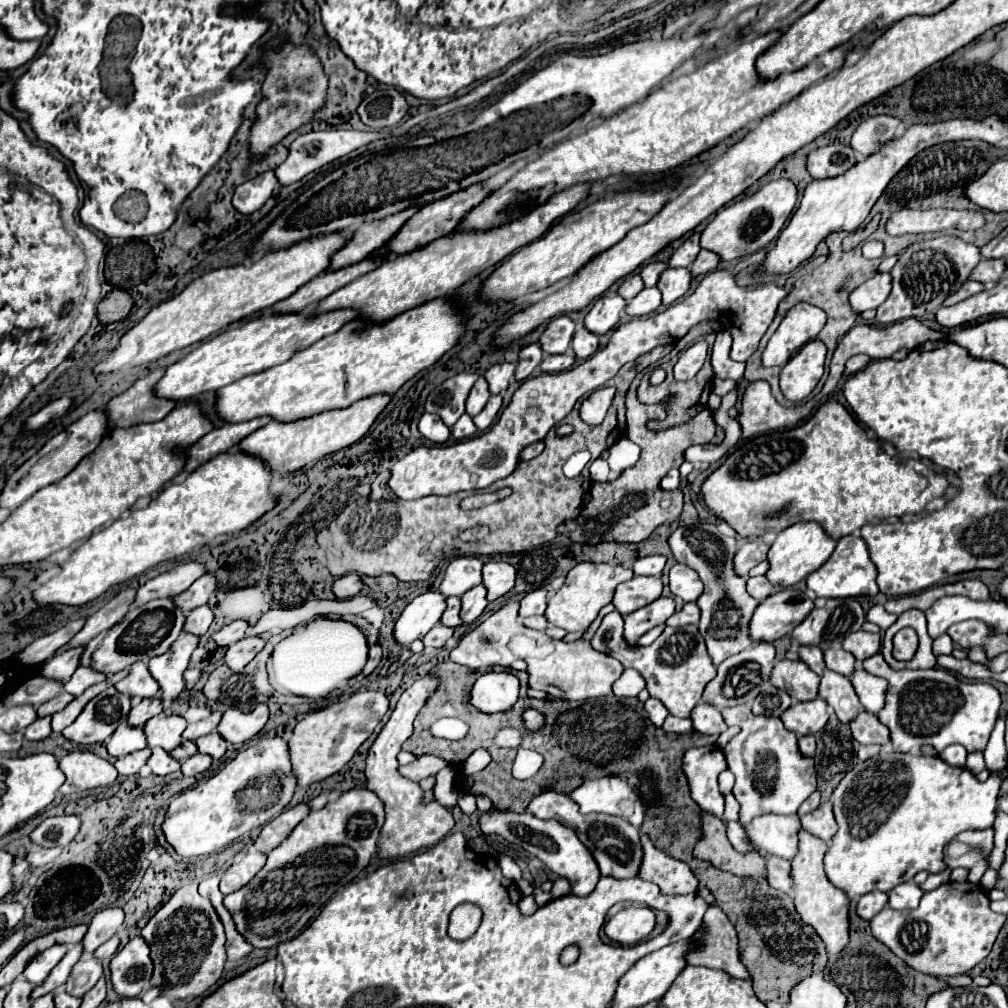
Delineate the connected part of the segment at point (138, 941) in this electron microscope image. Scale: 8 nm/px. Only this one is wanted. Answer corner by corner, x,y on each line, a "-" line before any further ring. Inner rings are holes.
134,936
110,962
110,980
120,996
138,996
150,988
154,964
150,960
150,948
142,936

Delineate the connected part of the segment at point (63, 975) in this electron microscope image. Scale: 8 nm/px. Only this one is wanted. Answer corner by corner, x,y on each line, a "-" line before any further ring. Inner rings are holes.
70,944
68,946
68,952
60,960
60,964
54,966
54,970
50,972
50,976
40,986
36,986
32,990
30,1000
36,1000
36,998
40,998
40,996
44,996
44,994
48,994
48,992
58,990
60,986
64,986
66,980
68,980
68,976
70,976
70,972
72,972
72,966
78,962
80,956
82,956
82,946
80,944

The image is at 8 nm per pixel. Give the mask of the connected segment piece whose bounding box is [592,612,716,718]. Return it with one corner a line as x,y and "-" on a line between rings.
612,612
602,620
600,628
596,630
592,646
620,660
624,668
638,670
646,680
646,690
650,692
650,696
658,698
668,708
668,712
678,718
690,716
692,708
700,702
706,684
716,676
716,668
706,652
704,640
696,626
684,626
684,628
666,626
662,636
654,644
630,648
622,638
622,616
618,612

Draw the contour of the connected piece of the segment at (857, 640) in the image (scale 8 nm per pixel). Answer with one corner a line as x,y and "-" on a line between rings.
854,632
844,640
844,650
848,650
856,662
864,662
866,658
878,654
880,650
880,634
872,634
872,632

